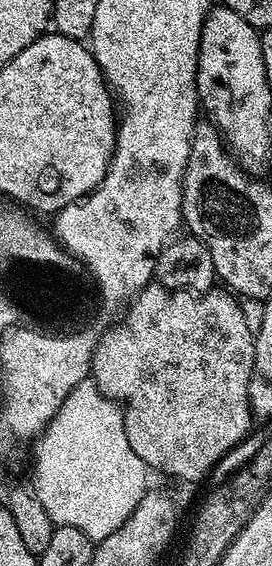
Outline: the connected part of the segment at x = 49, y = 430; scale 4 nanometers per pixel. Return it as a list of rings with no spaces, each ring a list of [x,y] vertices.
[[[93,380],[81,382],[67,396],[45,430],[33,439],[33,446],[34,467],[30,470],[29,485],[36,500],[44,504],[44,512],[48,512],[55,526],[80,528],[80,532],[84,532],[84,536],[96,544],[112,536],[112,532],[116,532],[128,520],[128,516],[136,512],[136,504],[140,504],[146,495],[148,467],[128,444],[122,407],[101,394]]]

